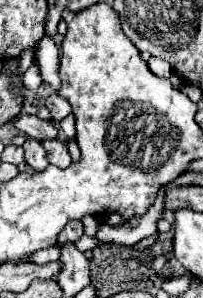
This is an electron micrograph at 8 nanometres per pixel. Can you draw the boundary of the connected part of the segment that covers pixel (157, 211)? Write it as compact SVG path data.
M167 188L159 190L155 202L149 206L147 214L143 214L141 218L125 220L121 226L99 224L99 230L97 230L95 238L99 242L113 242L113 244L121 244L121 246L133 246L135 242L157 234L157 222L161 220L161 214L165 210L165 206L163 206L165 194L167 194Z

